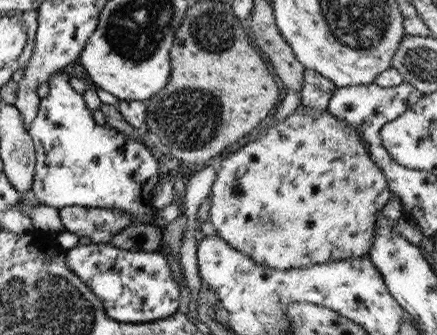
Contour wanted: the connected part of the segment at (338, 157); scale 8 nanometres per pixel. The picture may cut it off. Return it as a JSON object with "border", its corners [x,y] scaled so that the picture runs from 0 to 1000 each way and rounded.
{"border":[[[684,310],[652,355],[643,355],[638,367],[632,364],[627,376],[620,373],[602,394],[597,391],[597,400],[586,397],[574,421],[519,460],[515,475],[497,475],[497,510],[492,510],[492,531],[476,585],[478,663],[492,681],[499,710],[506,710],[533,743],[574,767],[590,791],[625,800],[625,806],[648,806],[838,764],[860,699],[863,633],[874,627],[876,612],[895,585],[895,573],[872,504],[849,481],[849,469],[840,457],[840,433],[826,427],[822,397],[812,385],[799,385],[785,361],[776,361],[771,349],[748,337],[746,322],[725,331],[725,325],[693,319]]]}

